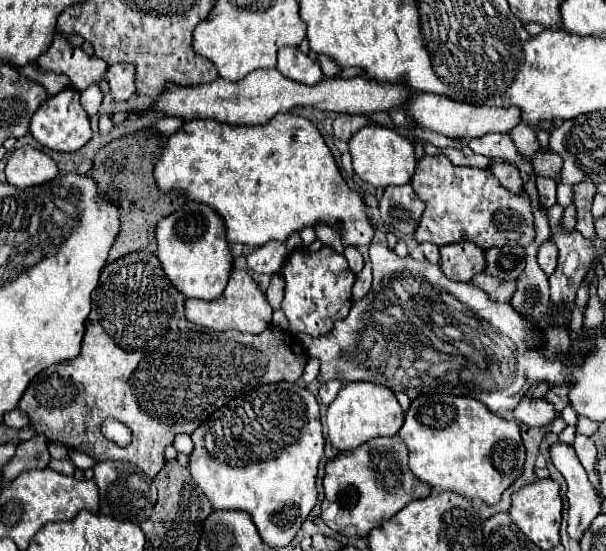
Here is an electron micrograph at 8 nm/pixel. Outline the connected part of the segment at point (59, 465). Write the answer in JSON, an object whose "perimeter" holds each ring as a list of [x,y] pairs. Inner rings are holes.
{"perimeter":[[[51,458],[49,468],[57,470],[57,472],[63,472],[63,474],[69,474],[69,476],[75,472],[75,464],[73,464],[69,458],[63,458],[63,460],[53,460],[53,458]]]}

